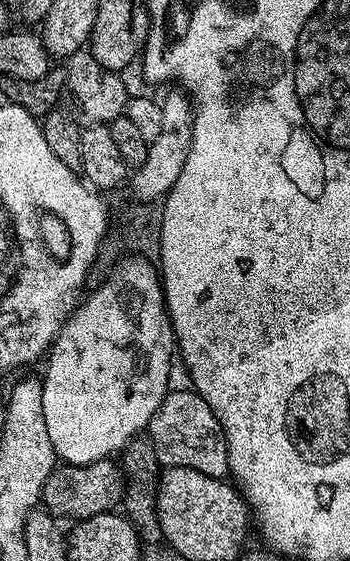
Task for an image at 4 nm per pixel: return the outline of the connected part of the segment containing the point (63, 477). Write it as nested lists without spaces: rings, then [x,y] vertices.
[[[113,458],[101,459],[83,467],[58,465],[44,485],[41,506],[51,515],[63,520],[77,521],[96,517],[105,511],[115,510],[123,502],[126,484],[121,466]]]

